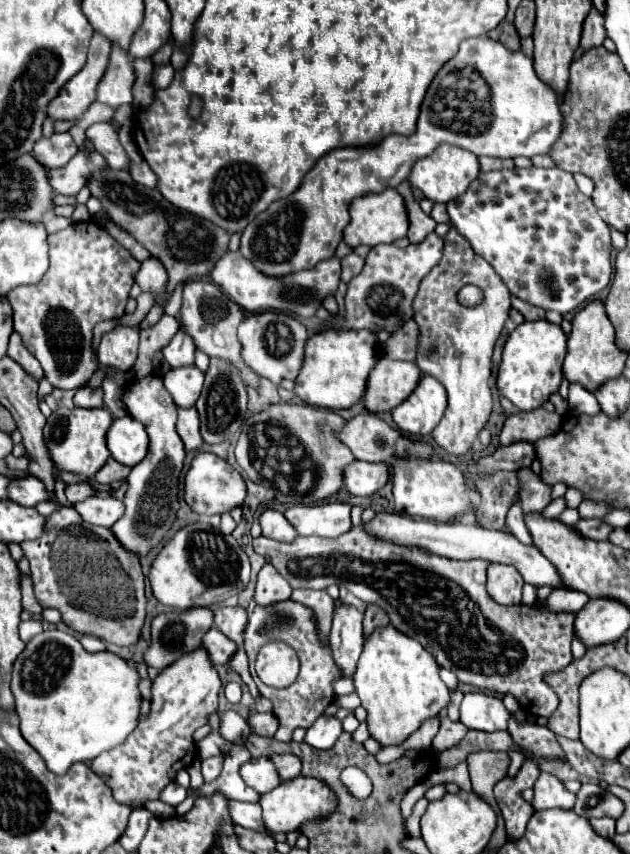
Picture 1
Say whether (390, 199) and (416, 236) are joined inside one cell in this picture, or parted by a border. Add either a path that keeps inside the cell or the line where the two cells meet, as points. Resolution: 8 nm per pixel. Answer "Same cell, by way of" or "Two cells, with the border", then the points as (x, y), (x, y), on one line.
Two cells, with the border (396, 189), (402, 195), (407, 210), (409, 220), (407, 236)

